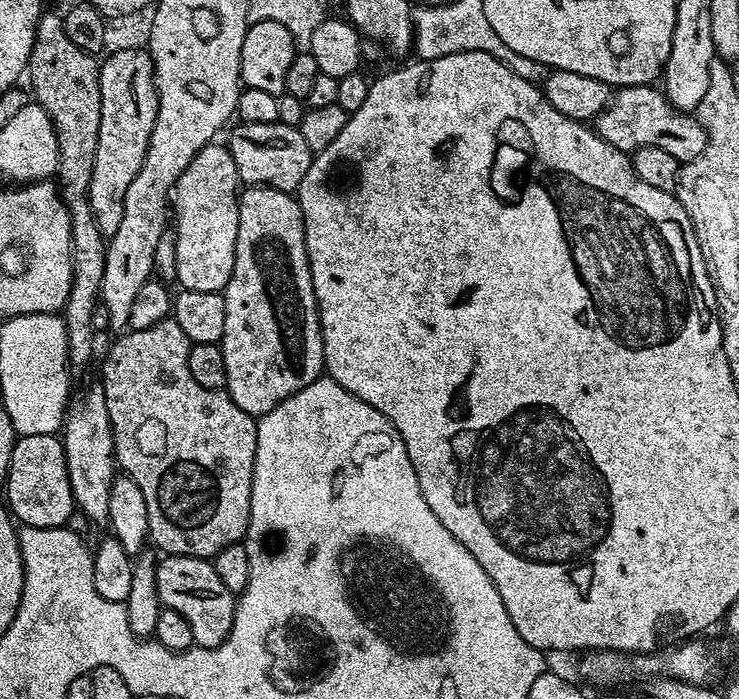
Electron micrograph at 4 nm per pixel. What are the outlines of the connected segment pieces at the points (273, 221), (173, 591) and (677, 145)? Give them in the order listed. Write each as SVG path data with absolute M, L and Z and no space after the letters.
M263 186L245 187L239 193L239 198L238 242L234 254L234 270L230 274L230 282L222 293L226 302L226 330L222 334L219 346L226 358L226 391L229 398L242 410L246 410L246 414L259 418L265 416L270 410L274 410L274 406L278 406L286 398L298 394L298 390L310 386L310 382L320 379L324 372L324 343L320 333L320 311L316 308L312 271L308 265L308 255L306 254L306 234L304 233L304 219L299 199L293 193Z
M165 555L156 565L156 585L158 599L164 608L174 610L190 622L194 630L195 647L217 648L230 634L234 622L237 597L218 578L212 560L203 556L169 556Z
M635 84L629 88L616 88L608 104L596 115L594 131L601 141L614 146L616 151L631 154L642 146L658 146L674 154L681 162L698 158L708 145L708 135L695 115L679 112L663 91L652 84Z

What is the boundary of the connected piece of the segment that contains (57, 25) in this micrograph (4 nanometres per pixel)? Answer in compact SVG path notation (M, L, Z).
M45 11L34 34L26 80L32 83L31 95L35 103L46 110L58 138L56 176L60 195L72 223L72 285L62 315L68 339L68 363L73 369L84 368L91 362L92 351L96 348L92 341L94 331L91 318L100 300L106 247L106 237L98 230L98 222L94 222L88 201L90 178L94 174L94 162L98 154L98 126L102 126L100 65L93 53L78 50L78 46L70 42L64 29L63 15L55 16L54 13Z

